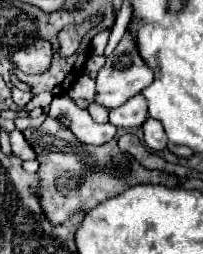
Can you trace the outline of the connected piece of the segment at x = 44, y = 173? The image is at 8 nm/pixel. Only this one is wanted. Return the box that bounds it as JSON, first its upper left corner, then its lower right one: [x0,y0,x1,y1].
[22,118,136,224]

